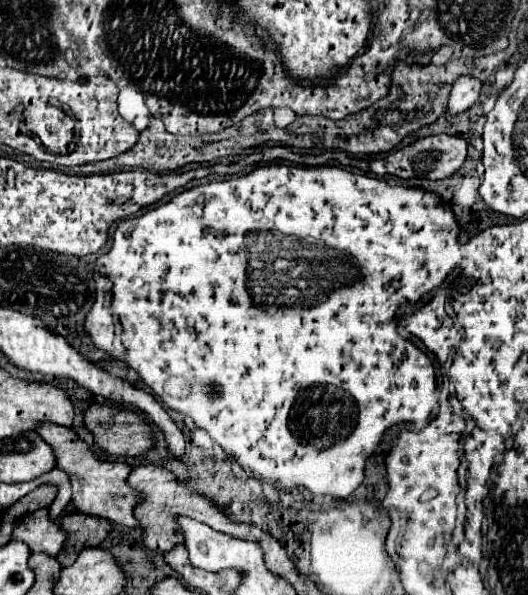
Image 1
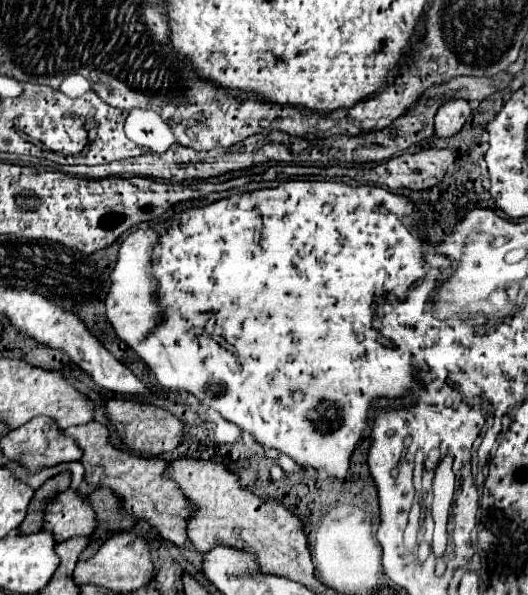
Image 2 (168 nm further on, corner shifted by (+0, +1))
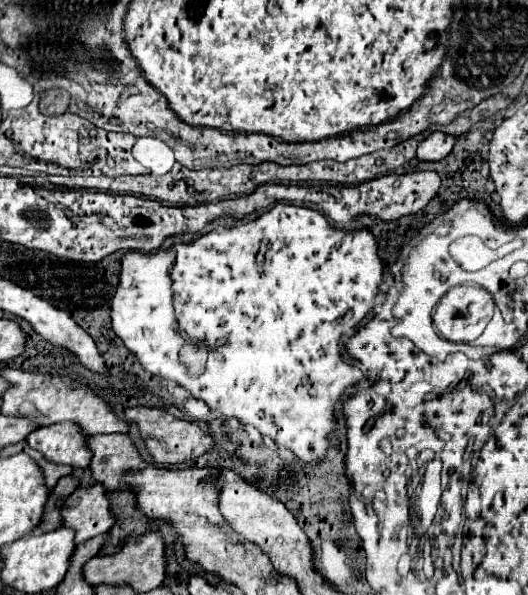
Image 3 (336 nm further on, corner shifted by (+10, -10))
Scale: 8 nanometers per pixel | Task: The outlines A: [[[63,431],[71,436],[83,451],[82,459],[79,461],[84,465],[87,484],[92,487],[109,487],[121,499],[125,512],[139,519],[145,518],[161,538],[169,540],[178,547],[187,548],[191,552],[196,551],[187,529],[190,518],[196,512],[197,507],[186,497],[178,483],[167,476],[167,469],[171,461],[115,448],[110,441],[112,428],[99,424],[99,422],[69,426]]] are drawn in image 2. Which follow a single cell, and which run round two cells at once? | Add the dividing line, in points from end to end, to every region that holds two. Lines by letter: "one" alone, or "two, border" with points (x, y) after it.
A: one

